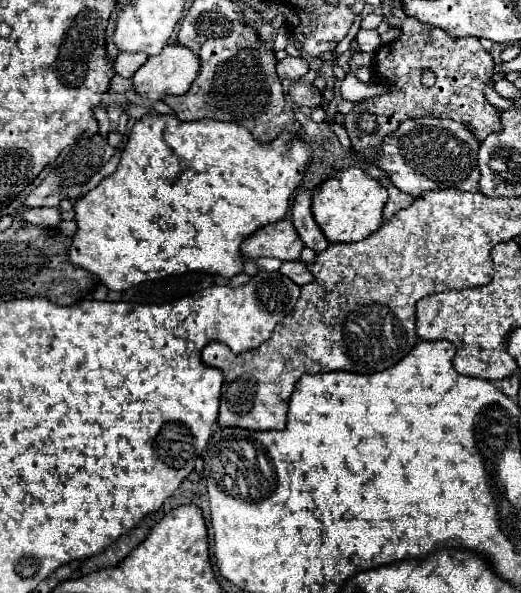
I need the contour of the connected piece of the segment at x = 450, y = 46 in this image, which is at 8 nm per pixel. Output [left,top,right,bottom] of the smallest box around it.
[344,18,500,158]

